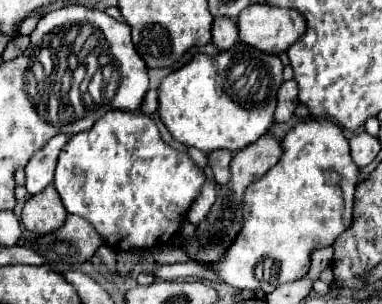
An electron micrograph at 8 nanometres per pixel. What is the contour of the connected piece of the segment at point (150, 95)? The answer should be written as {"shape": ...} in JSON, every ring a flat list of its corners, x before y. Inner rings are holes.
{"shape":[[148,90,148,92,146,92,146,98,144,98,144,102,142,102,140,112,152,114,152,112,156,112,156,110,158,110,158,92,156,92,156,90]]}

